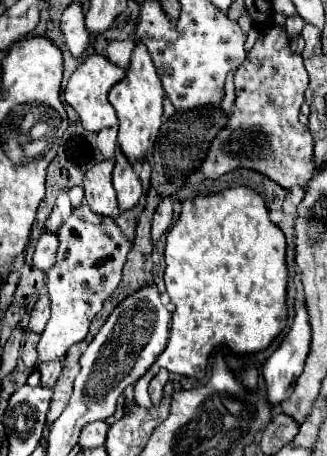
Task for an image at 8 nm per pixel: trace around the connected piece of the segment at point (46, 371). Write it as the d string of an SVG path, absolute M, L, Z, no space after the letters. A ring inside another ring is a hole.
M45 363L45 365L41 365L39 373L41 373L41 385L53 389L53 385L57 383L57 379L61 375L61 363Z

